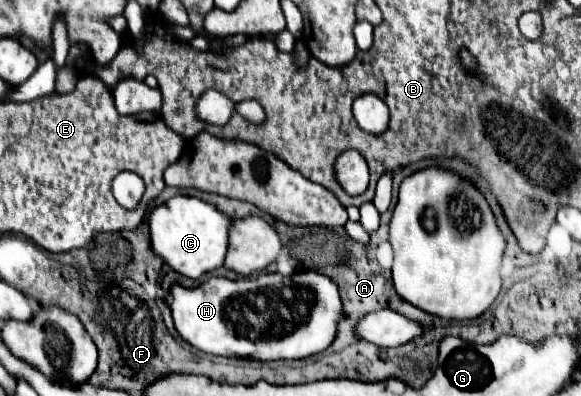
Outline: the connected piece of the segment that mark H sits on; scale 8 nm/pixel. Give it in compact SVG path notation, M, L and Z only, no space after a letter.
M296 271L290 277L260 273L236 281L210 277L196 289L174 285L172 297L170 309L180 337L204 353L222 357L306 359L334 341L336 323L344 317L336 283L316 271Z

